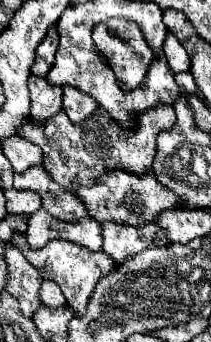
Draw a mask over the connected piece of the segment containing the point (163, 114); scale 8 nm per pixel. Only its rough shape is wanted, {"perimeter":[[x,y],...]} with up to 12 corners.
{"perimeter":[[104,107],[80,123],[64,111],[16,133],[42,149],[60,187],[114,169],[144,175],[174,107],[124,129]]}

